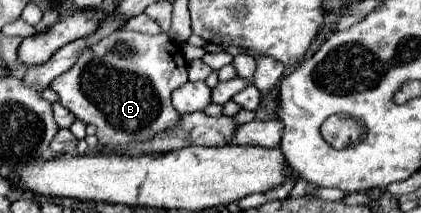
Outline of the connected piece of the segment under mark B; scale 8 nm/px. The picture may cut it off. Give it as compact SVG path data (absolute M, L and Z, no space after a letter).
M115 30L105 40L85 48L77 62L49 88L59 94L59 102L75 114L77 120L93 124L101 144L129 144L153 138L179 122L171 104L171 92L187 82L187 62L167 34L141 34Z

